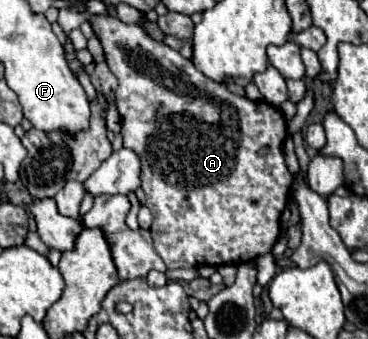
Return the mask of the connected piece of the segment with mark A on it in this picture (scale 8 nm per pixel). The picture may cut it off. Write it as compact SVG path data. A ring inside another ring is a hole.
M96 16L90 24L104 46L110 70L118 78L116 106L122 116L122 140L140 158L142 190L146 192L146 206L154 216L150 226L154 250L164 264L168 268L196 268L204 264L238 266L270 252L278 240L280 214L288 204L292 184L292 174L280 150L286 140L282 112L268 102L250 102L232 94L224 84L212 82L188 58L156 42L136 24L124 24L114 16ZM262 146L270 148L268 156L258 154Z

